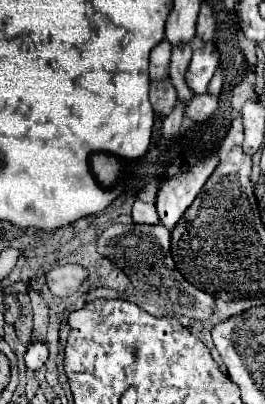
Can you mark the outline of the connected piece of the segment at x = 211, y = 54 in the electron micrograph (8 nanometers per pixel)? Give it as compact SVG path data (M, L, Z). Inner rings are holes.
M211 42L193 52L193 60L185 72L185 80L189 82L189 88L195 94L207 92L207 86L213 78L217 62L219 62L219 52L217 52L215 44L211 44Z

